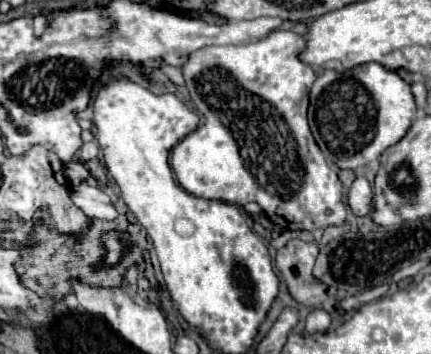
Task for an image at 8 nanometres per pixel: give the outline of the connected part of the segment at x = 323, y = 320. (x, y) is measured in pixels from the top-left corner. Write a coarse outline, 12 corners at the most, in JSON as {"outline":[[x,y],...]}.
{"outline":[[315,308],[309,312],[305,330],[325,332],[331,326],[327,310]]}

